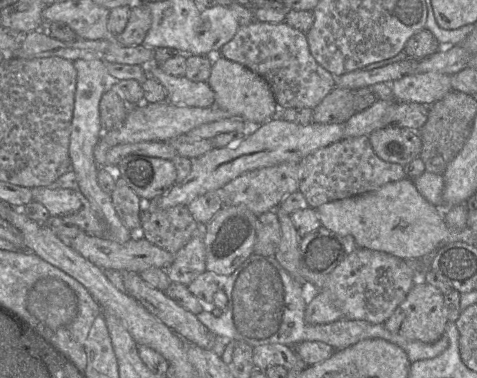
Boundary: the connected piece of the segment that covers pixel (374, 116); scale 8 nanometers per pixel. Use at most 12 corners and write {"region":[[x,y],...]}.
{"region":[[394,99],[377,100],[344,124],[344,137],[368,136],[383,128]]}

